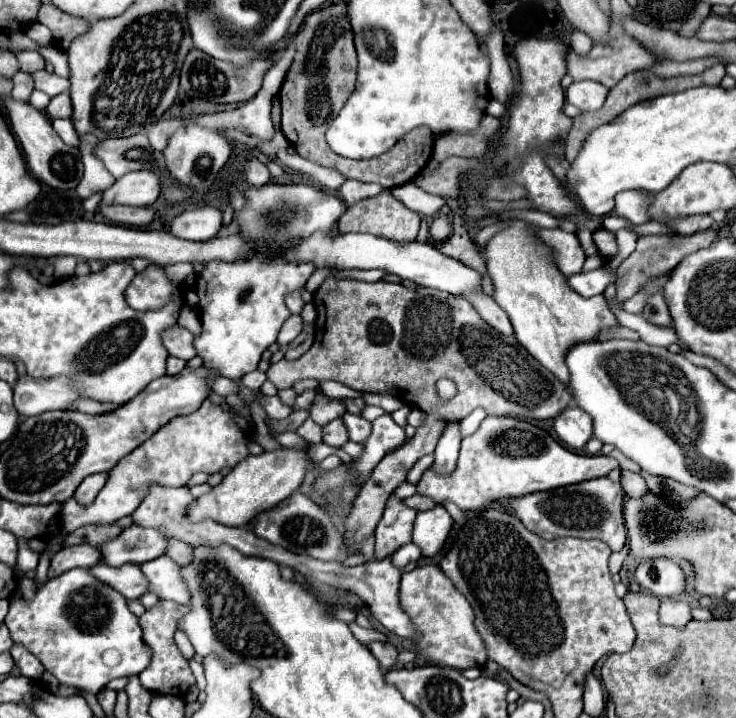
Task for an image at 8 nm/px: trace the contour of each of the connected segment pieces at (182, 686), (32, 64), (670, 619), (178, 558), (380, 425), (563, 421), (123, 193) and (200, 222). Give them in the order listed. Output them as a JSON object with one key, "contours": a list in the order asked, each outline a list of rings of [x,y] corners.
{"contours":[[[[162,600],[154,608],[146,610],[140,616],[140,626],[144,630],[144,642],[152,648],[150,666],[140,674],[140,682],[150,692],[156,692],[156,694],[168,694],[168,692],[186,694],[186,690],[196,682],[194,674],[192,674],[192,670],[188,666],[188,660],[180,654],[178,646],[174,644],[174,632],[176,632],[178,618],[182,618],[182,614],[186,614],[186,610],[188,608],[182,606],[182,604]]],[[[18,50],[16,58],[20,62],[22,72],[36,72],[44,68],[44,58],[36,50]]],[[[662,598],[660,602],[660,622],[682,630],[690,620],[690,604],[684,598]]],[[[170,538],[168,548],[166,548],[166,556],[170,556],[180,566],[184,566],[184,564],[190,562],[190,548],[192,546],[188,546],[188,544],[184,544],[184,542],[176,540],[176,538]]],[[[384,414],[372,422],[372,434],[364,444],[364,454],[356,460],[356,476],[364,482],[368,474],[374,470],[378,460],[392,452],[394,448],[402,446],[406,442],[404,428],[398,426],[390,414]]],[[[568,406],[554,418],[554,430],[566,448],[582,450],[592,438],[592,418],[578,406]]],[[[152,170],[130,172],[118,178],[102,198],[102,204],[128,204],[150,206],[160,194],[160,178]]],[[[212,206],[186,210],[170,224],[170,234],[190,242],[206,242],[216,236],[222,226],[222,212]]]]}

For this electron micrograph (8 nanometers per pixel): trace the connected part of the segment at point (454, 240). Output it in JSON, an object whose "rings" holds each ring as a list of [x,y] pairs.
{"rings":[[[454,216],[454,234],[446,240],[446,242],[436,242],[436,248],[440,248],[446,256],[454,256],[456,260],[468,264],[470,268],[478,270],[484,274],[484,292],[488,296],[492,296],[494,288],[492,288],[492,282],[488,278],[488,272],[486,272],[486,264],[484,264],[484,258],[482,254],[478,252],[478,246],[472,242],[468,230],[466,230],[466,224],[464,224],[464,218],[462,216]]]}

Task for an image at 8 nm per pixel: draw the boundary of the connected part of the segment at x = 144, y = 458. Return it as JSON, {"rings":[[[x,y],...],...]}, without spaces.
{"rings":[[[206,400],[200,410],[182,418],[174,418],[162,426],[146,444],[138,446],[134,452],[122,458],[112,468],[108,484],[100,490],[92,504],[82,506],[74,497],[68,499],[61,510],[61,524],[66,532],[74,532],[88,524],[112,524],[124,516],[130,516],[140,506],[150,482],[184,486],[196,472],[214,474],[222,468],[234,468],[248,456],[248,438],[252,438],[250,432],[242,430],[218,404]]]}

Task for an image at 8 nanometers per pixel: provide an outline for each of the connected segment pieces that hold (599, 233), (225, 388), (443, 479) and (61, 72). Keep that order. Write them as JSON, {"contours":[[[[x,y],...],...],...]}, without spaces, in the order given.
{"contours":[[[[604,228],[596,230],[594,232],[594,242],[596,242],[596,246],[598,246],[598,250],[604,258],[614,258],[616,256],[618,246],[616,246],[616,238],[614,238],[612,232],[608,232]]],[[[218,376],[216,378],[216,382],[212,382],[212,388],[214,388],[214,392],[216,394],[220,394],[220,396],[228,396],[228,394],[238,394],[240,390],[238,390],[238,382],[234,382],[234,380],[228,380],[228,378],[224,378],[224,376]]],[[[512,416],[484,418],[480,428],[462,440],[458,466],[448,476],[438,476],[426,470],[418,482],[418,494],[434,498],[438,504],[454,502],[460,510],[484,510],[490,502],[500,498],[518,498],[530,492],[578,484],[584,480],[606,476],[618,468],[618,460],[610,456],[584,456],[562,448],[542,428]]],[[[40,47],[39,53],[54,67],[54,73],[61,77],[69,78],[70,71],[66,52],[54,47]]]]}

